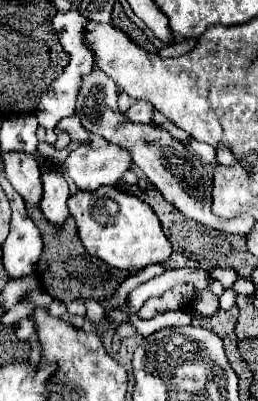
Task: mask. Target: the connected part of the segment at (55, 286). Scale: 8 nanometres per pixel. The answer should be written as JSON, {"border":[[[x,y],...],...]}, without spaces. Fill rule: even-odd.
{"border":[[[27,204],[27,216],[37,224],[43,238],[43,252],[37,262],[37,276],[41,280],[41,288],[53,298],[59,298],[61,302],[83,300],[83,298],[103,300],[109,298],[117,290],[117,286],[125,280],[127,272],[115,270],[105,262],[101,262],[99,258],[93,258],[91,254],[85,252],[85,248],[77,238],[77,228],[71,216],[61,226],[57,226],[53,222],[47,222],[39,206],[29,206],[29,204]]]}

